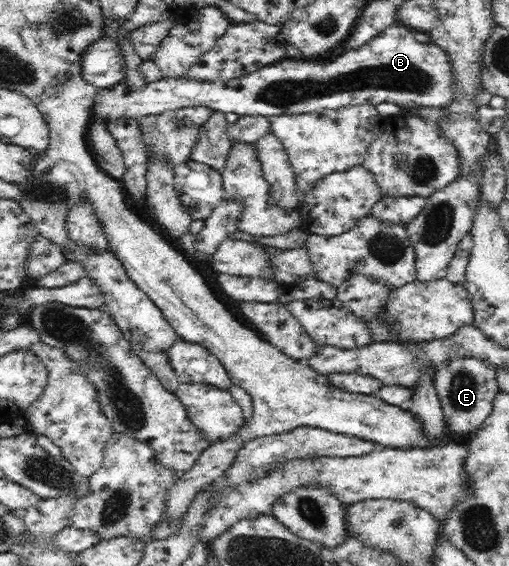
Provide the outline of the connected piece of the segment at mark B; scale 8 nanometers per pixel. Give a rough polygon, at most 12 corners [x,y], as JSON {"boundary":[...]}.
{"boundary":[[389,28],[335,61],[285,57],[230,80],[96,87],[107,123],[201,104],[274,116],[394,103],[481,107],[454,59]]}

